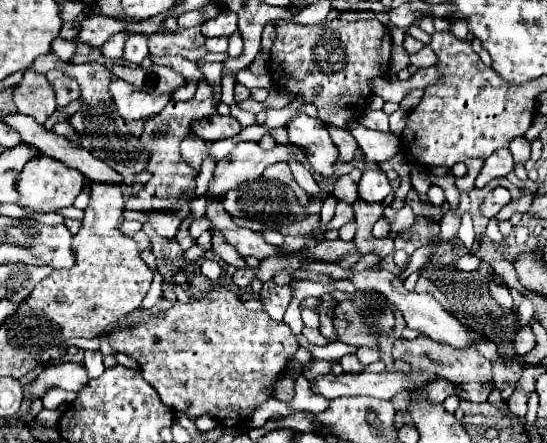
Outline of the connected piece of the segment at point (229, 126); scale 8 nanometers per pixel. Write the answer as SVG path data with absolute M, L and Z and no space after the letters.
M212 113L210 117L192 121L192 131L204 139L204 141L218 141L224 137L234 137L242 131L242 125L234 117L224 117L218 113Z

